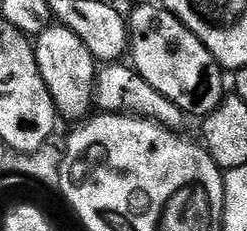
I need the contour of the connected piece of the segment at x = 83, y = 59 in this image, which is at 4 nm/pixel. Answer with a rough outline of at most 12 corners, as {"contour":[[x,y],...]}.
{"contour":[[71,29],[36,36],[39,73],[60,118],[95,107],[99,70]]}

